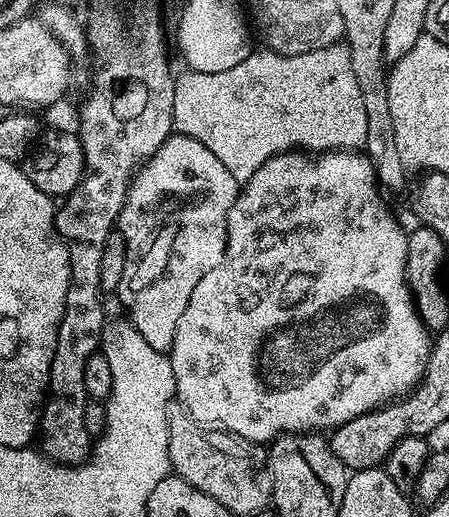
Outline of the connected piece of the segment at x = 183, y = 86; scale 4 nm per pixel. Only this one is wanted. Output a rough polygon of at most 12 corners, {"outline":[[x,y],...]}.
{"outline":[[347,45],[176,78],[175,133],[243,184],[276,154],[359,151]]}

